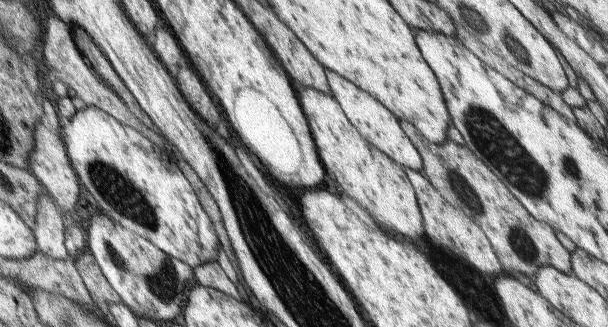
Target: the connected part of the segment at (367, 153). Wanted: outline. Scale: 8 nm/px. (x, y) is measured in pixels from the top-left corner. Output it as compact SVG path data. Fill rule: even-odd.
M297 87L297 99L311 127L317 155L325 171L337 181L337 189L345 191L353 201L357 201L383 231L411 241L421 237L423 217L405 169L385 153L381 153L377 147L373 147L367 139L363 139L363 135L349 123L343 107L339 107L335 97L319 93L317 89Z

